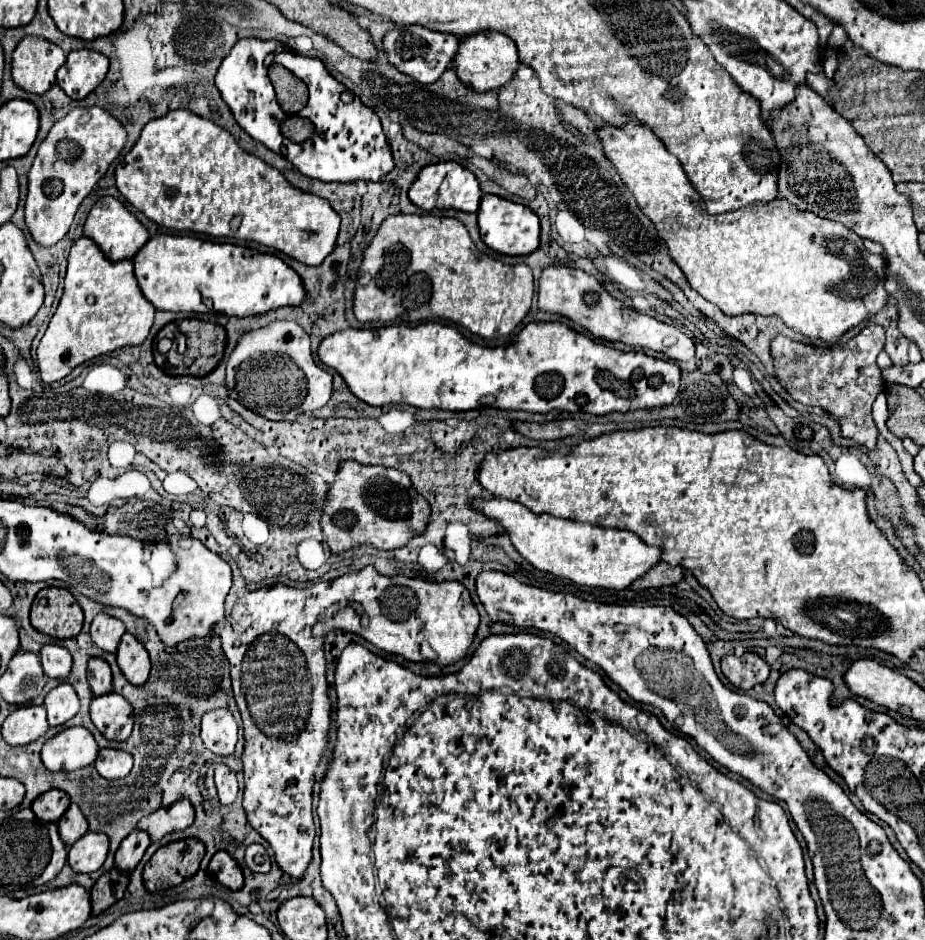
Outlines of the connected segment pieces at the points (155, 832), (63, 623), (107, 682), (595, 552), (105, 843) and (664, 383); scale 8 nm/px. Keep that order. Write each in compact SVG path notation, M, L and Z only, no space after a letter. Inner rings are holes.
M181 798L173 806L155 810L153 814L141 818L137 828L149 832L151 840L161 840L165 834L173 830L185 830L187 826L191 826L193 818L195 818L193 804L187 798Z
M43 588L31 606L31 624L53 638L71 638L83 626L83 610L65 588Z
M91 658L89 660L87 678L89 678L89 684L91 684L95 696L109 694L109 690L113 690L111 688L111 668L103 658Z
M475 498L469 500L469 506L481 512L485 518L499 522L507 530L515 550L537 570L569 578L583 586L623 590L641 574L645 574L649 566L655 566L659 562L661 550L655 546L647 546L627 530L611 530L593 524L561 520L549 514L533 516L533 512L529 512L525 506L505 498Z
M87 832L71 848L67 862L75 872L95 872L103 866L109 852L109 836L103 832Z
M423 322L415 328L409 328L409 326L381 326L381 328L347 328L347 330L339 330L339 332L333 332L331 336L327 336L321 346L319 346L319 360L323 364L327 364L329 368L335 368L343 380L347 382L347 386L351 388L351 392L371 404L371 406L387 406L387 404L409 404L409 406L415 406L415 408L443 408L443 410L473 410L473 408L479 408L479 400L483 396L493 396L495 402L493 406L495 408L503 408L503 410L525 410L525 412L533 412L533 414L543 414L543 412L549 412L549 410L567 410L567 412L587 412L587 414L609 414L609 412L627 412L627 410L637 410L637 408L651 408L651 406L663 406L663 404L671 404L673 398L677 396L677 390L679 390L679 366L675 362L665 362L665 360L657 360L657 358L651 358L643 352L623 352L623 350L617 350L613 346L607 346L607 344L597 344L593 342L591 338L587 338L585 334L579 334L575 332L573 328L561 324L561 322L529 322L509 344L505 346L497 346L497 348L487 348L487 346L481 346L481 344L475 344L471 340L467 340L459 330L455 330L453 326L447 326L447 324L441 324L441 322ZM601 372L607 372L611 374L611 380L609 384L601 382L599 380L599 374Z

